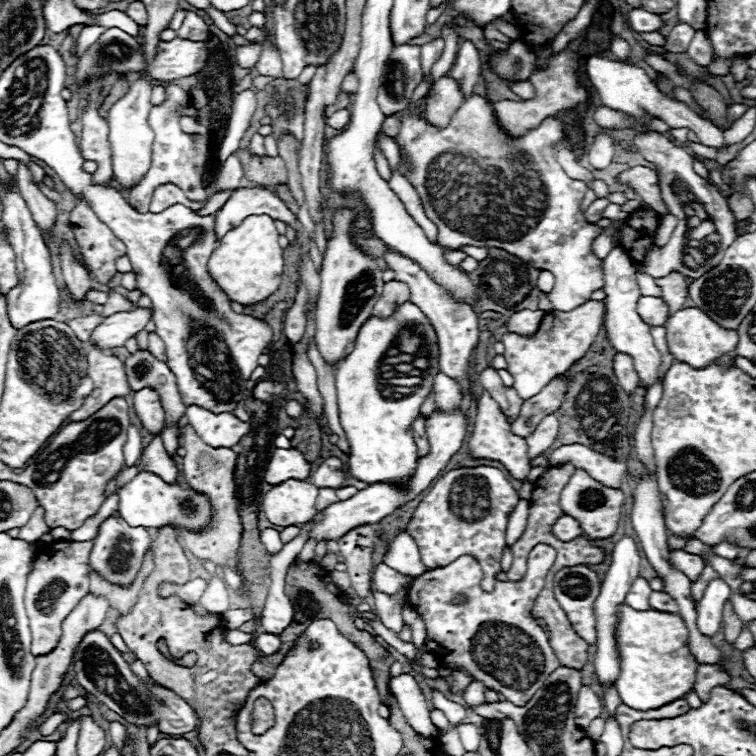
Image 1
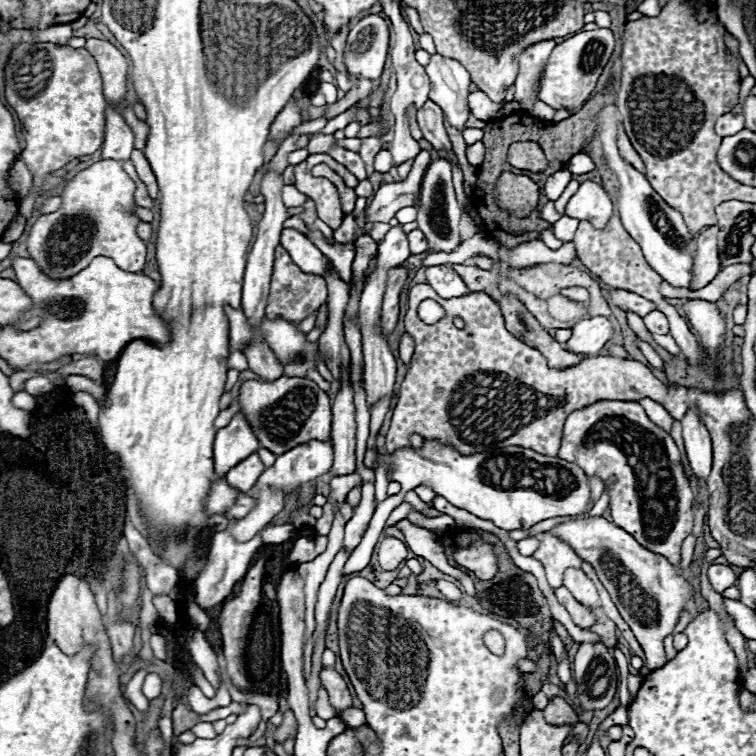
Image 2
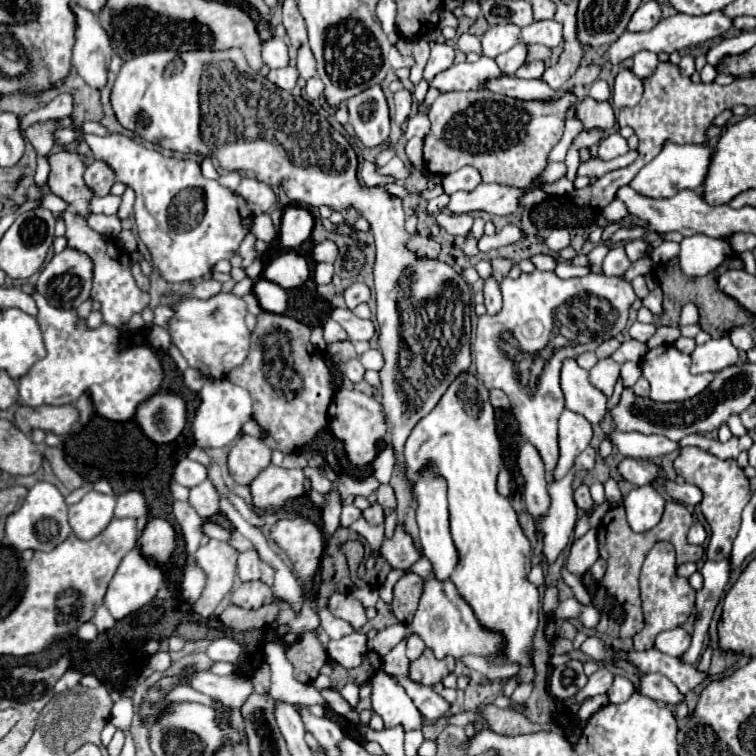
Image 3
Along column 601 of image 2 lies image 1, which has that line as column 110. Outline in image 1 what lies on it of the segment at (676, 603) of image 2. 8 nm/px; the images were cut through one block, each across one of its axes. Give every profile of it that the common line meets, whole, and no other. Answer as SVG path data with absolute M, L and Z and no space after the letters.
M112 516L100 526L100 532L94 538L94 546L90 552L90 566L98 570L106 580L128 586L134 580L142 564L142 556L148 552L148 548L150 548L150 534L146 528L128 526L120 516Z

